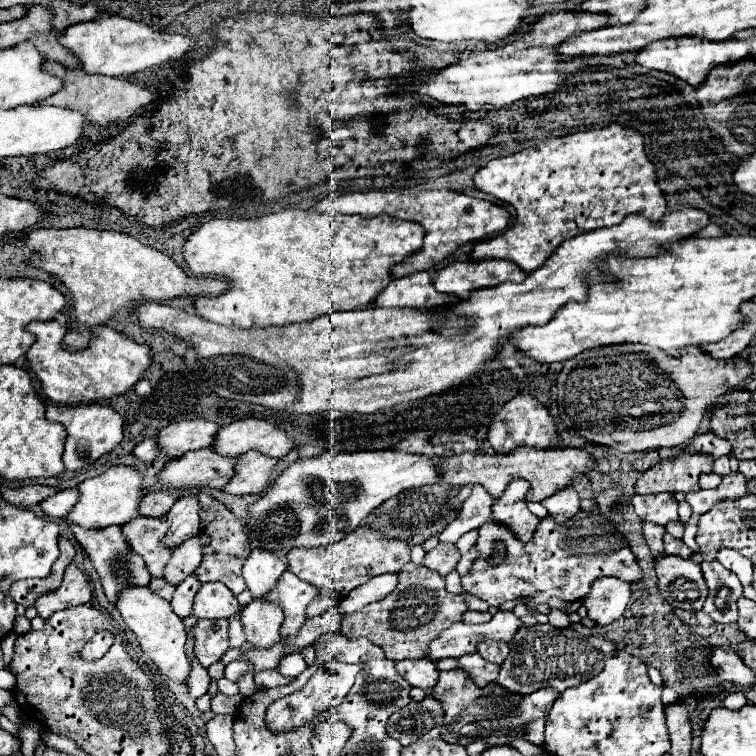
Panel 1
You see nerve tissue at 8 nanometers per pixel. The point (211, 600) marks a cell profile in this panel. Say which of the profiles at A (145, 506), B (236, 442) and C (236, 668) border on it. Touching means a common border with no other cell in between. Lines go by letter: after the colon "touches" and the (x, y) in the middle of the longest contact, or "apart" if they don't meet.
A: apart
B: apart
C: apart

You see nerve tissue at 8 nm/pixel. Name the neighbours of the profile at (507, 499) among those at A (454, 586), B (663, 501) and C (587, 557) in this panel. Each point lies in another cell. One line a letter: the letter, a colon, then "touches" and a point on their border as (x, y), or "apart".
A: apart
B: apart
C: touches (513, 533)

